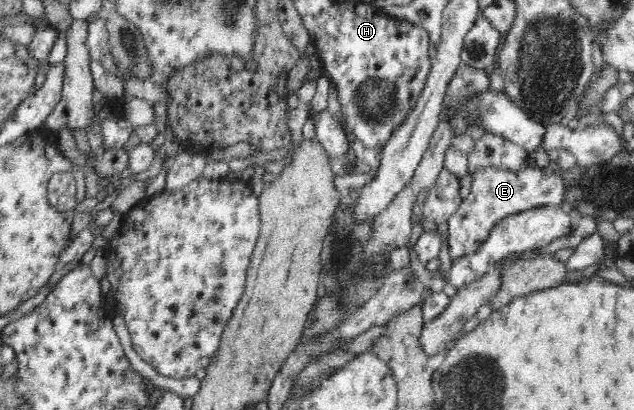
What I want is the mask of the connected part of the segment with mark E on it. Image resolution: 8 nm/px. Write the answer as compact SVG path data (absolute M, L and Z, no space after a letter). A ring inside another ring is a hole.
M533 159L525 161L517 171L507 167L483 167L471 171L470 175L473 178L471 191L447 221L448 248L453 263L475 253L499 220L533 208L555 207L563 202L564 178L561 173L555 167L539 168Z

